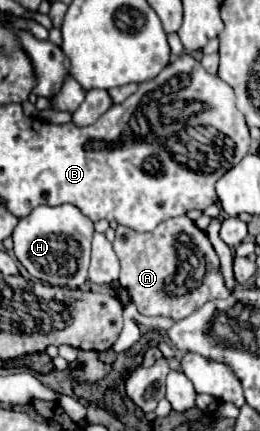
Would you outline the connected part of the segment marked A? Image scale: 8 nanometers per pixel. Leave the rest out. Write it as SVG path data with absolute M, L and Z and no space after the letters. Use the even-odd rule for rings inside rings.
M187 216L171 218L159 224L153 232L145 234L117 226L113 250L121 262L119 284L129 292L133 304L145 316L181 320L193 314L205 302L224 299L231 294L219 272L219 256L215 254L207 234L199 230L197 224ZM189 244L193 246L191 250ZM197 268L201 268L203 274L195 278ZM195 282L199 282L197 288Z

